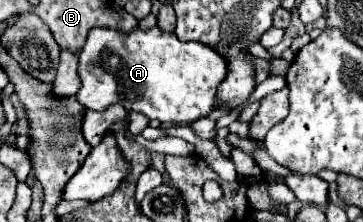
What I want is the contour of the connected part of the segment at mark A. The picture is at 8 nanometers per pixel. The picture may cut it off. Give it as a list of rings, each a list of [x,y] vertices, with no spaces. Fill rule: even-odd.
[[[158,26],[146,32],[136,28],[128,36],[120,36],[112,28],[92,28],[78,58],[78,76],[82,88],[78,90],[76,98],[82,102],[82,106],[106,110],[110,104],[122,104],[128,112],[142,112],[150,120],[160,120],[162,124],[192,124],[198,118],[210,116],[218,104],[218,86],[228,76],[228,60],[216,50],[200,42],[182,42],[174,32],[164,32]]]

